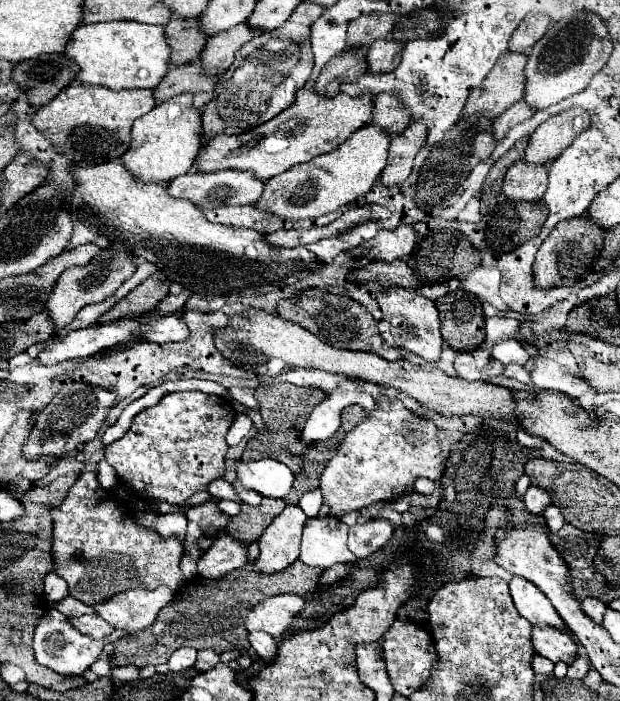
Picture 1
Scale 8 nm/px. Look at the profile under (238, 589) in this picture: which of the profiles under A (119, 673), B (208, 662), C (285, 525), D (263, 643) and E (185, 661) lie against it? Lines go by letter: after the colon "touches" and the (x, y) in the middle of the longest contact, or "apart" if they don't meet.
A: touches (128, 664)
B: touches (209, 649)
C: touches (274, 572)
D: touches (248, 639)
E: touches (180, 647)

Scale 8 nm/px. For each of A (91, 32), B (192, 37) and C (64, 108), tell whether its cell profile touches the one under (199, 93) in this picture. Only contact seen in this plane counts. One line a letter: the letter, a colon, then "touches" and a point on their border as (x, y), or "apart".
A: touches (162, 79)
B: touches (184, 63)
C: touches (153, 96)

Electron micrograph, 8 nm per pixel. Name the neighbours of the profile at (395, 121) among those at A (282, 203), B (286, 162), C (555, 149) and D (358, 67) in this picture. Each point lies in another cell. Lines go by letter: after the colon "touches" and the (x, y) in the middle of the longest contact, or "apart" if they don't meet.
A: touches (382, 128)
B: touches (371, 110)
C: apart
D: apart

